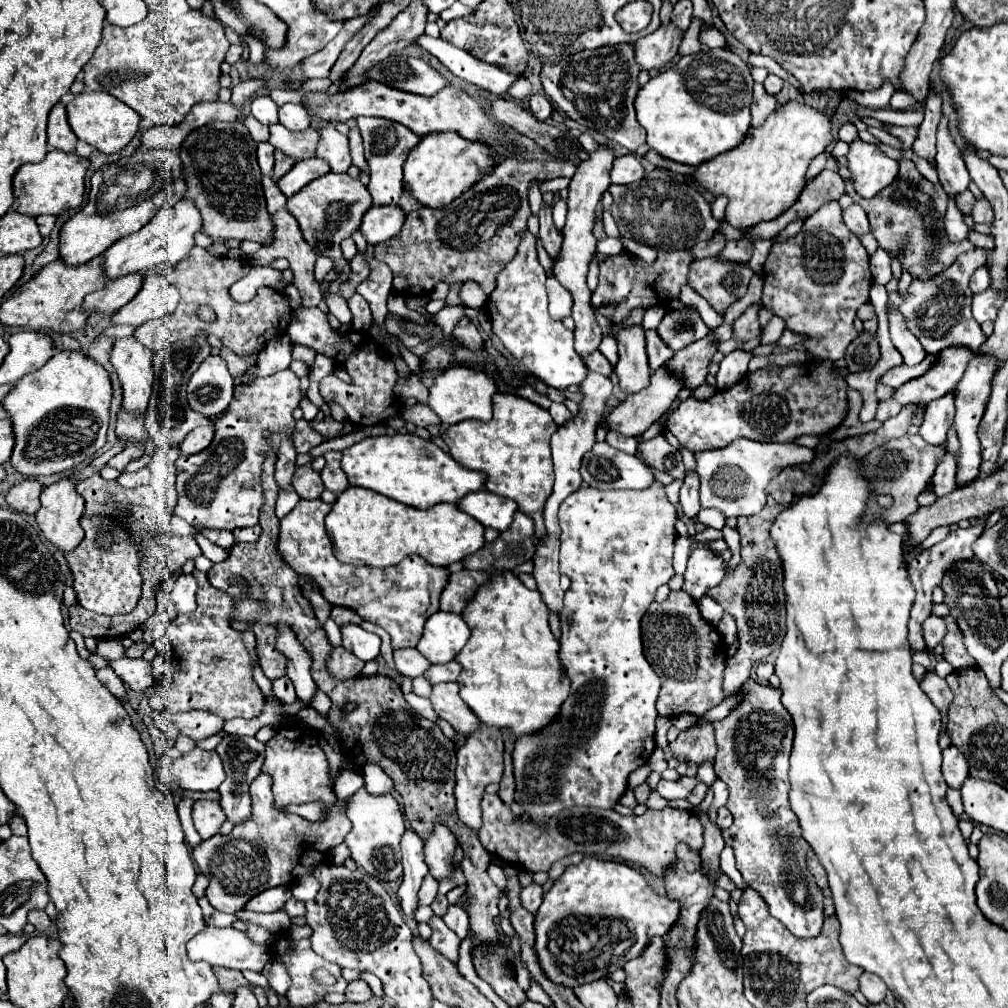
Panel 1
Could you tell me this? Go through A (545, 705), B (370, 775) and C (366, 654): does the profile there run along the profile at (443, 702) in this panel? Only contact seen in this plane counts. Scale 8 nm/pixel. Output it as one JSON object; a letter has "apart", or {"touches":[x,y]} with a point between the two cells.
{"A":{"touches":[467,704]},"B":"apart","C":"apart"}

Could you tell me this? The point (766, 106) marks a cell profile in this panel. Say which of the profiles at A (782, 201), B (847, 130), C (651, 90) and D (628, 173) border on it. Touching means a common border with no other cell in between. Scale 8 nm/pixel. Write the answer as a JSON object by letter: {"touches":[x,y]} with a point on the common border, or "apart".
{"A":{"touches":[765,119]},"B":"apart","C":{"touches":[751,103]},"D":"apart"}

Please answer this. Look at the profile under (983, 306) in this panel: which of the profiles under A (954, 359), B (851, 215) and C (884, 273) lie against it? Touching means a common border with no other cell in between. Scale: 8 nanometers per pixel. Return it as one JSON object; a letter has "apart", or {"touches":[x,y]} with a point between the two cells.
{"A":"apart","B":"apart","C":"apart"}

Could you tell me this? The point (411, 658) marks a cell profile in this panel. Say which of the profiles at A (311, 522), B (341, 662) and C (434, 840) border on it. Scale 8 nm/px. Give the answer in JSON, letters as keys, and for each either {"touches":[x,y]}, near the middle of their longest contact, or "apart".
{"A":{"touches":[405,647]},"B":"apart","C":"apart"}

